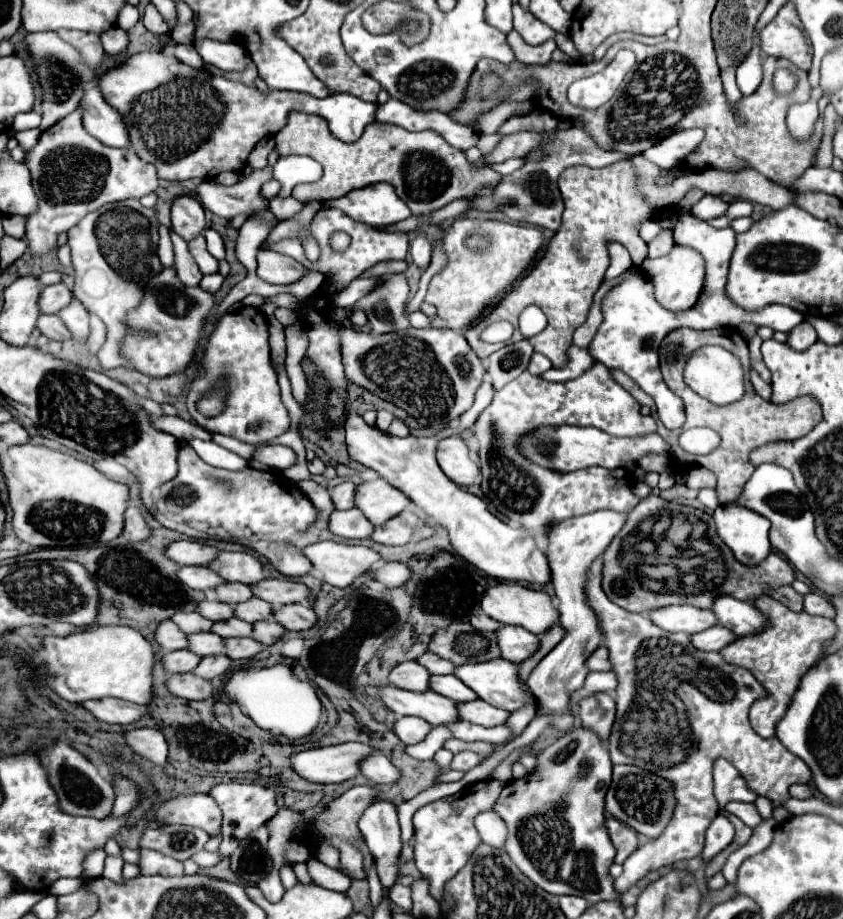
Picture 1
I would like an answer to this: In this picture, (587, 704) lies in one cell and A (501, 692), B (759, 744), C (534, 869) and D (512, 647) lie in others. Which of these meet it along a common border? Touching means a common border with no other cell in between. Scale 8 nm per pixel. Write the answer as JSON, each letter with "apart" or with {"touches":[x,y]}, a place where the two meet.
{"A":"apart","B":{"touches":[614,718]},"C":{"touches":[594,731]},"D":"apart"}

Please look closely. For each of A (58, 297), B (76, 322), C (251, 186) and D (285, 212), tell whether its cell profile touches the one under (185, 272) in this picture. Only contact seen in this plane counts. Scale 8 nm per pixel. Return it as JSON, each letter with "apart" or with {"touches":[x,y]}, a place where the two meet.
{"A":"apart","B":"apart","C":"apart","D":"apart"}

